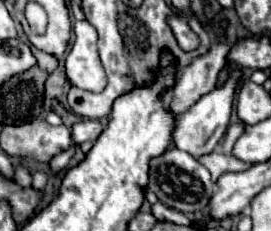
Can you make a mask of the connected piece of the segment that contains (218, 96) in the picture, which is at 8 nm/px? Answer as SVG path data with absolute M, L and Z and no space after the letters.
M228 67L228 79L224 81L224 85L214 87L212 93L206 93L204 97L200 97L200 101L196 101L182 115L178 115L176 131L174 131L174 145L178 149L190 153L196 159L200 159L202 155L208 155L216 149L216 145L222 141L222 137L228 129L230 115L232 115L232 101L234 101L234 93L236 93L240 79L242 79L242 71L238 67Z

